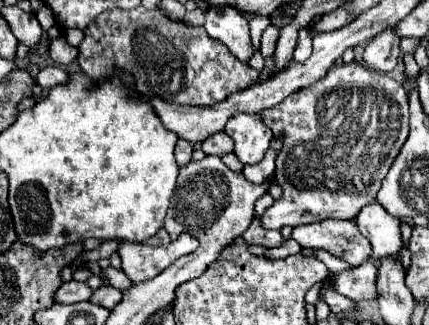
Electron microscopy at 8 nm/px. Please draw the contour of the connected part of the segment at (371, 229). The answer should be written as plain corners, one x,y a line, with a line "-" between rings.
372,203
360,211
356,223
362,235
372,245
370,261
380,263
384,259
394,259
396,263
400,263
400,253
406,247
400,233
398,217
392,217
380,203

